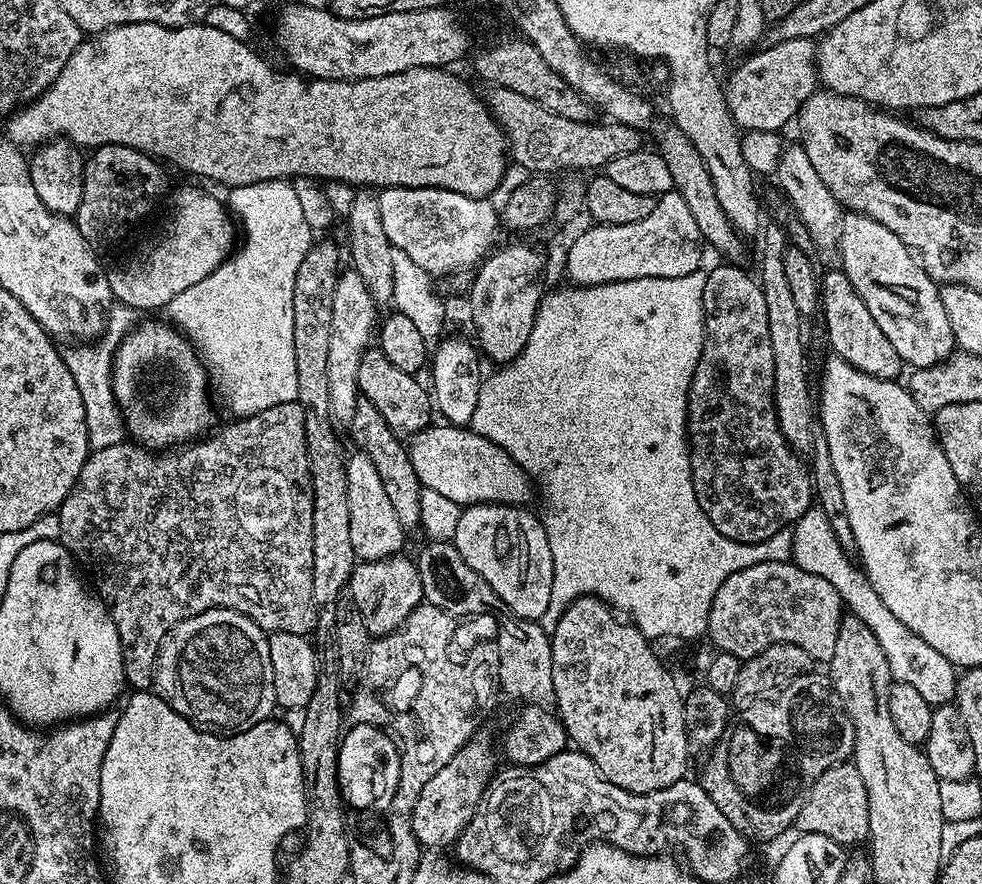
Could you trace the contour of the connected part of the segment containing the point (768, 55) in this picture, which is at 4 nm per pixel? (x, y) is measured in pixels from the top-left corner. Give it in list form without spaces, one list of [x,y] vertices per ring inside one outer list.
[[[783,40],[753,51],[741,68],[734,69],[723,91],[736,127],[749,132],[780,132],[791,120],[793,123],[806,98],[818,88],[816,50],[812,40]]]

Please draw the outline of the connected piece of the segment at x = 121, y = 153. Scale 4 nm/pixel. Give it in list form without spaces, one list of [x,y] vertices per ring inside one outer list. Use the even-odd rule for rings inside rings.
[[[104,144],[87,153],[84,161],[82,202],[74,217],[76,228],[93,249],[108,248],[128,232],[131,224],[152,212],[152,207],[168,192],[165,165],[157,157],[147,156],[121,144]]]

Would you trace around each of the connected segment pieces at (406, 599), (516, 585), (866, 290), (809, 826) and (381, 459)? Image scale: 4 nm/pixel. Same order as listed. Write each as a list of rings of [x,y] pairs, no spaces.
[[[404,554],[387,556],[381,560],[365,560],[357,563],[346,589],[353,608],[362,614],[369,637],[385,636],[398,630],[406,618],[420,604],[425,603],[422,578],[418,578],[415,559],[407,560]]]
[[[515,504],[467,505],[458,518],[454,543],[458,554],[466,558],[466,566],[490,582],[513,617],[539,622],[550,606],[554,562],[541,517],[528,510]]]
[[[848,212],[840,221],[839,267],[850,278],[854,290],[866,302],[866,310],[878,322],[878,330],[886,334],[886,339],[898,350],[901,361],[905,365],[912,364],[913,369],[925,368],[948,359],[956,348],[954,330],[950,330],[950,318],[946,318],[946,306],[942,306],[940,288],[935,280],[926,274],[914,253],[894,234],[894,230],[886,230],[882,222],[874,222],[874,218],[859,212]]]
[[[841,762],[827,768],[808,789],[808,795],[802,802],[802,810],[798,810],[798,818],[794,823],[797,833],[822,834],[842,846],[867,841],[870,826],[870,810],[866,798],[866,782],[862,782],[862,774],[858,774],[855,764]]]
[[[360,398],[356,401],[356,409],[348,419],[346,431],[352,435],[355,447],[365,452],[374,462],[374,470],[378,470],[378,478],[382,478],[382,486],[390,497],[390,506],[394,506],[394,514],[398,514],[398,522],[402,522],[405,530],[420,528],[420,489],[422,487],[418,474],[414,474],[414,466],[408,457],[407,447],[401,437],[386,426],[386,420],[369,400]]]

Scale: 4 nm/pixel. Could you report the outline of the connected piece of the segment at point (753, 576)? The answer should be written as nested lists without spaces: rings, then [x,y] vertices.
[[[786,560],[758,562],[758,566],[746,566],[746,570],[730,574],[718,586],[706,636],[712,639],[713,649],[734,654],[742,662],[772,644],[802,646],[814,662],[827,662],[834,658],[834,645],[845,614],[838,590],[826,578],[818,578],[818,574],[810,574]]]

